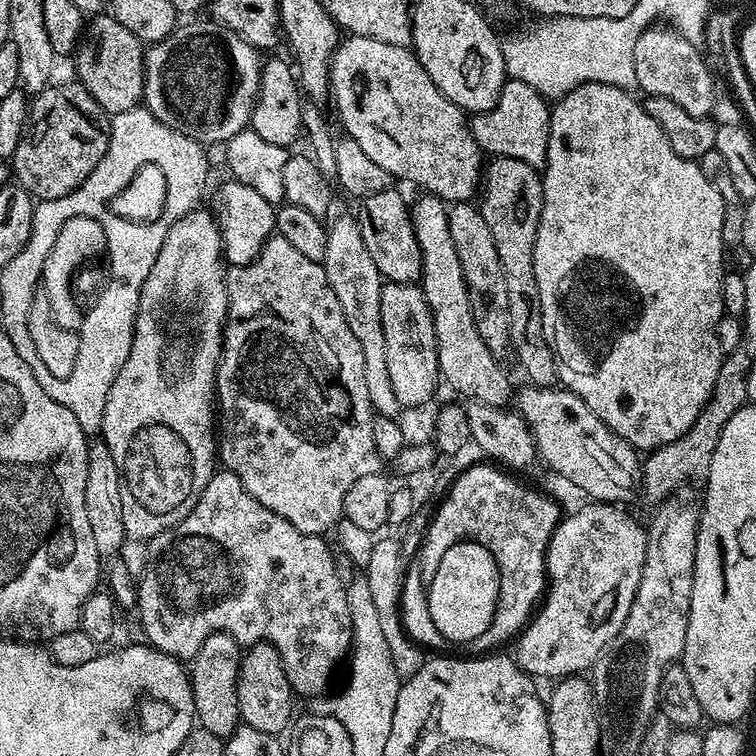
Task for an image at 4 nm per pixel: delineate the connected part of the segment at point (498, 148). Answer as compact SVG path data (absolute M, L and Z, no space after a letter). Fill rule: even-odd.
M508 78L505 79L496 105L489 112L473 115L470 127L474 142L478 142L481 153L489 157L518 158L518 162L526 162L526 166L534 166L540 170L546 162L551 117L552 108L545 97L526 86L526 82Z

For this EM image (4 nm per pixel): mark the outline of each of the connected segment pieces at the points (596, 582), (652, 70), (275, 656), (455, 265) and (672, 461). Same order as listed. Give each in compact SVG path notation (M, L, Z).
M588 502L585 505L585 508L569 516L567 513L557 524L548 543L546 595L514 644L514 659L520 669L533 678L541 676L547 682L587 673L604 649L611 645L630 614L646 562L650 536L645 525L643 528L634 517L627 516L623 507L603 502Z
M653 26L641 34L634 46L634 74L641 93L670 98L670 102L678 102L678 106L694 118L705 119L713 115L712 103L716 100L716 88L712 85L714 73L705 60L705 53L675 28Z
M253 644L243 653L238 674L238 710L243 727L262 730L276 736L283 733L294 719L294 693L282 658L272 644Z
M420 194L411 205L412 225L422 250L422 274L418 281L434 318L436 353L440 375L445 385L471 398L477 404L503 408L513 399L514 387L504 373L501 361L482 342L474 326L474 314L468 297L466 278L458 262L458 250L450 238L449 205L438 196Z
M744 350L725 355L718 370L718 382L714 382L712 396L703 408L702 414L695 419L694 425L682 438L664 447L653 449L645 457L641 465L642 494L648 501L654 502L653 504L663 503L671 497L670 494L682 487L688 478L707 477L710 459L714 456L714 446L718 446L723 427L730 422L731 416L749 401L748 375L753 363Z

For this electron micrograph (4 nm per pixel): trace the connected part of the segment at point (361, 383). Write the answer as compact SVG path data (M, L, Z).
M274 234L264 243L263 250L258 254L258 258L254 258L254 262L242 264L233 267L226 276L228 282L228 311L226 313L226 323L222 328L222 347L220 349L220 364L216 368L216 394L215 403L218 405L218 460L227 471L234 473L238 478L238 482L242 482L242 486L246 490L246 494L250 494L250 498L258 498L258 502L262 502L262 506L266 506L266 510L274 510L282 518L286 518L286 522L290 522L290 526L294 526L294 530L302 530L302 534L310 534L318 536L327 533L327 528L332 528L336 523L341 523L344 515L344 499L346 498L346 490L350 490L350 486L354 486L354 482L358 482L358 478L366 478L366 474L374 471L373 466L381 463L382 457L378 454L378 450L374 446L374 430L372 429L372 403L370 402L370 394L366 394L366 372L364 370L364 359L362 358L362 346L358 342L358 338L354 338L354 330L350 330L350 326L346 322L346 314L342 310L342 306L338 302L338 294L334 294L334 290L330 286L330 278L326 278L326 270L323 263L318 260L306 258L306 254L299 252L297 248L290 242L286 242L286 238L282 238L279 234Z

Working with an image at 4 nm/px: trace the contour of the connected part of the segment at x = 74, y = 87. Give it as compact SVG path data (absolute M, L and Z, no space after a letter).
M79 82L71 83L53 83L35 93L27 129L10 159L15 183L21 184L37 201L57 200L80 188L108 149L109 113L94 102Z

